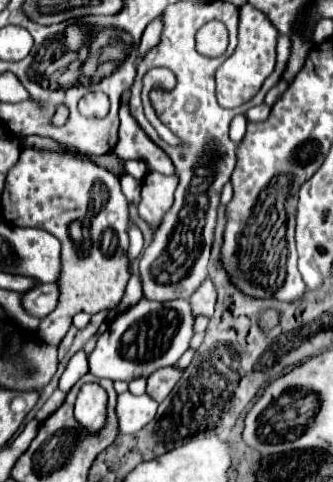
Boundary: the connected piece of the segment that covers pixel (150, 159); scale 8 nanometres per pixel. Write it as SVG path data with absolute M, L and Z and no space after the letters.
M120 104L120 142L114 152L122 160L142 160L148 170L158 170L160 174L172 174L174 164L166 152L162 152L148 134L138 126L134 116L130 114L128 104Z

